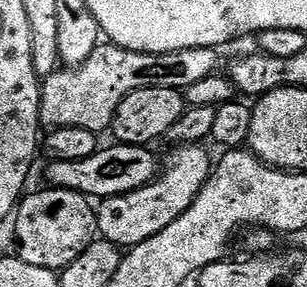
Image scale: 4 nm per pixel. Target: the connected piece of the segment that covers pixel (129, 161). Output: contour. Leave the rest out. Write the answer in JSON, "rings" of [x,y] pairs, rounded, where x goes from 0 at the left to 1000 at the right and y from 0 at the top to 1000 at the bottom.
{"rings":[[[362,502],[316,519],[306,544],[280,544],[280,557],[160,561],[153,645],[176,662],[235,662],[244,676],[270,676],[290,697],[381,690],[401,676],[436,669],[466,648],[485,648],[528,592],[528,564],[505,551],[479,509],[407,509]]]}

